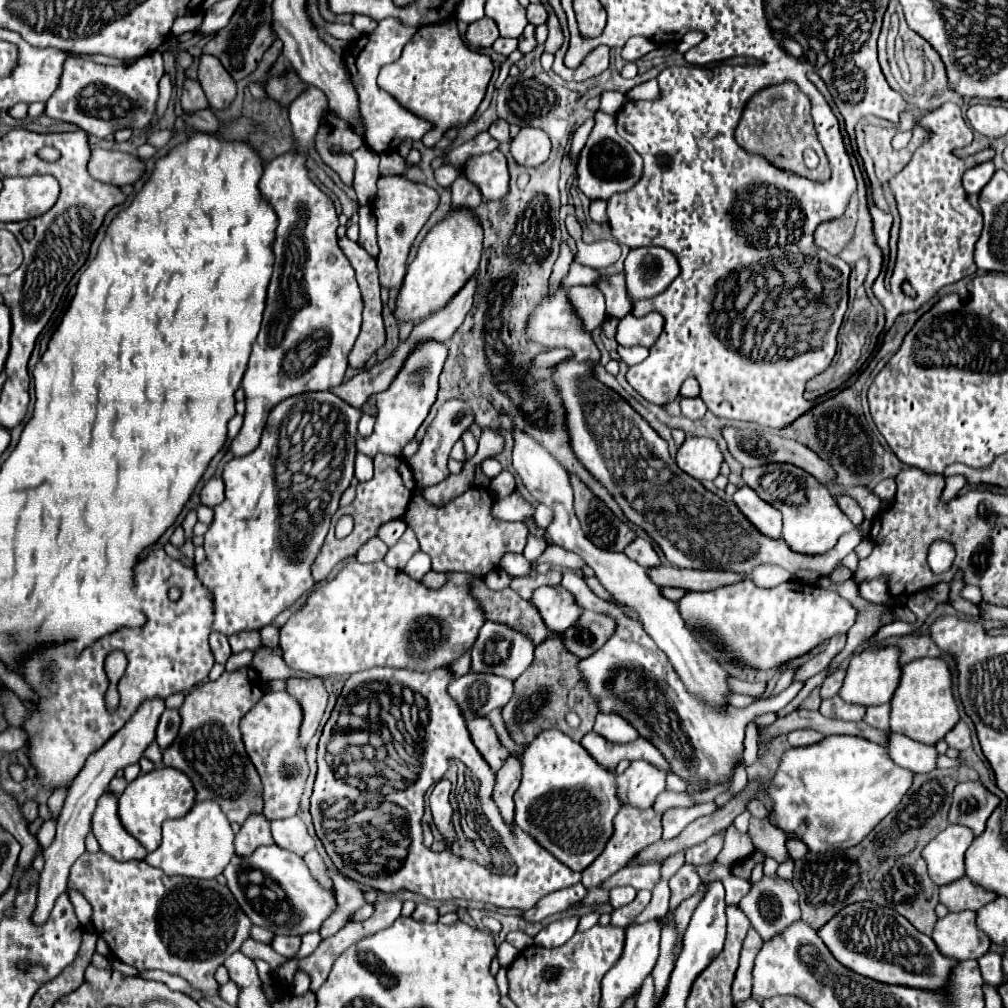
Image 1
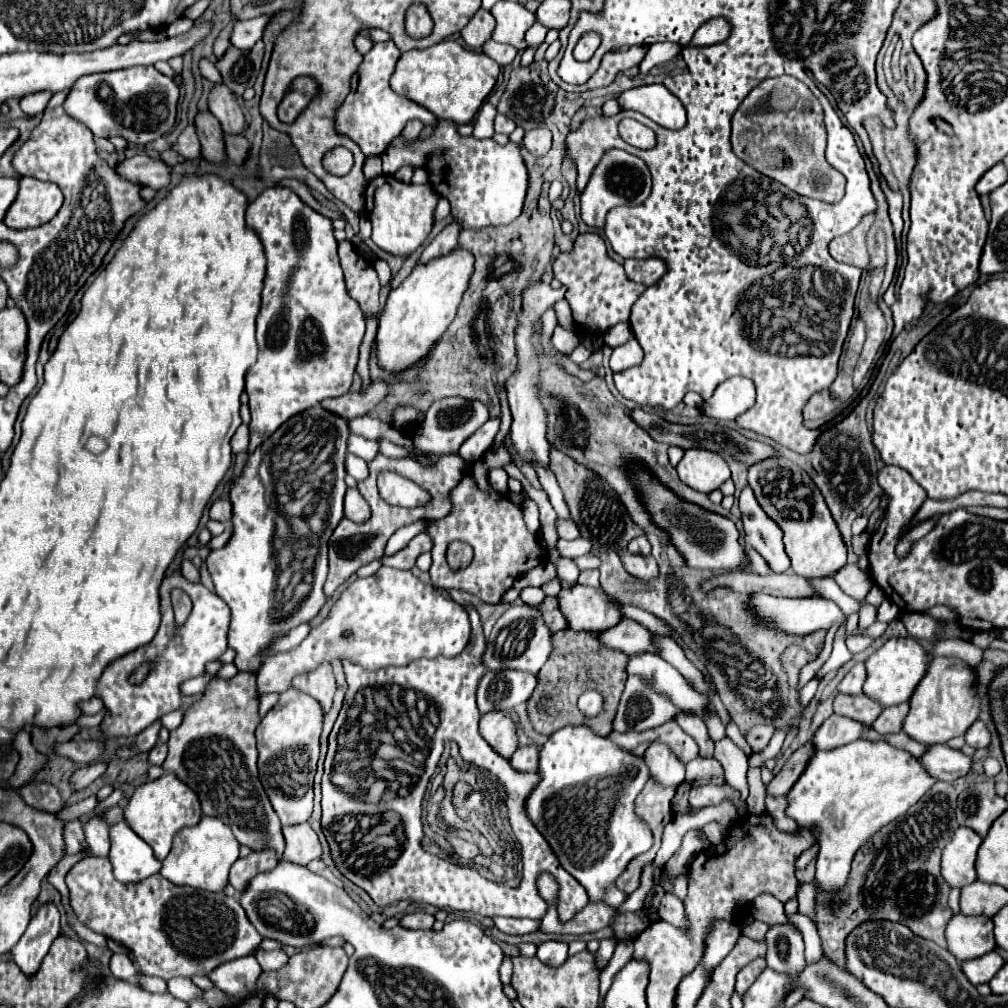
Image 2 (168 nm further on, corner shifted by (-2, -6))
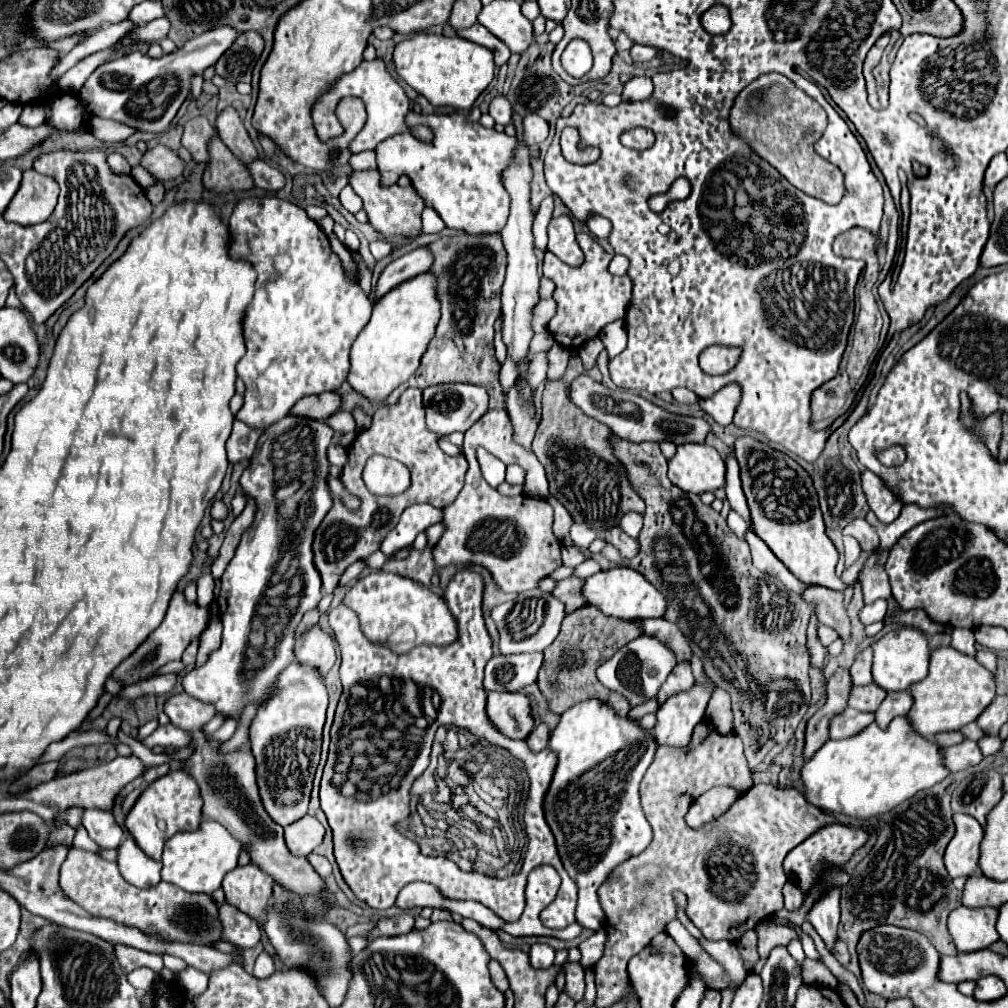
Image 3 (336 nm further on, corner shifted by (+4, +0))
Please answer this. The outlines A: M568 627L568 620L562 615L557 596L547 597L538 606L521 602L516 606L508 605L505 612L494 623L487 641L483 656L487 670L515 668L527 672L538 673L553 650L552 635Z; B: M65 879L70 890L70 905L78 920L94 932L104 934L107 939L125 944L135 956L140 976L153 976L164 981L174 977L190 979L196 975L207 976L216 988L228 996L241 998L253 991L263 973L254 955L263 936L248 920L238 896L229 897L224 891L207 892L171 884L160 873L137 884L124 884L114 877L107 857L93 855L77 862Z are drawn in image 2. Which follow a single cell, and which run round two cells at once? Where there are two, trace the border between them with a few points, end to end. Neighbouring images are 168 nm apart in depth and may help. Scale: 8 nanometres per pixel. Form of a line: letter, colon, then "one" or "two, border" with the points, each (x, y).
A: two, border (538, 606), (538, 611), (545, 624), (553, 632)
B: two, border (253, 954), (241, 955), (224, 961), (206, 975)

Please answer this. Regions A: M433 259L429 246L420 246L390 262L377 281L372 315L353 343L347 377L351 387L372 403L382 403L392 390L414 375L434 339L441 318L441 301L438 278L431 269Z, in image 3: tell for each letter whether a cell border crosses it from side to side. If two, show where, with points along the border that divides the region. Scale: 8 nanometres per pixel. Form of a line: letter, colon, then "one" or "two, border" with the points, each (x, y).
A: two, border (430, 269), (408, 277), (375, 299)

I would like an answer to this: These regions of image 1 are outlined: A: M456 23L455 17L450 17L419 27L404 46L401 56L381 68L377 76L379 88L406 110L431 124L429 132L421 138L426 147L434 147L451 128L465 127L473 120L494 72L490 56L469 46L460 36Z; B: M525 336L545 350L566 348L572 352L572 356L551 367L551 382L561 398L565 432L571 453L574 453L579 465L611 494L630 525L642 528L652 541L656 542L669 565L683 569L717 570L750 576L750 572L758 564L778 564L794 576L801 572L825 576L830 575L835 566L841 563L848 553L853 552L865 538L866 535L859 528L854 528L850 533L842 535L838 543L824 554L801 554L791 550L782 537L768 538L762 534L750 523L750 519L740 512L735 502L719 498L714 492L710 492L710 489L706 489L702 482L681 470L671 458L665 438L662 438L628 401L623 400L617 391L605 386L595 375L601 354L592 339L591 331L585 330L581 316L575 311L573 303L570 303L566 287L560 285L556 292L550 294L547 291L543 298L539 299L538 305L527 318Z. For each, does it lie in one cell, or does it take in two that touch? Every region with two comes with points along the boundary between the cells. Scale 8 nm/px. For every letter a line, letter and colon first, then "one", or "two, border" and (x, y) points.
A: one
B: one

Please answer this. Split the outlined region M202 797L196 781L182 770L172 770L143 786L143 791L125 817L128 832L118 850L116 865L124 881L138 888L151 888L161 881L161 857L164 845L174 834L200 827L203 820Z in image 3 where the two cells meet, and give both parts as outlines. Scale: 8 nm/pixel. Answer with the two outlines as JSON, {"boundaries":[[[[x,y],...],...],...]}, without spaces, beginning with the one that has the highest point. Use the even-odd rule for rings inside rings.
{"boundaries":[[[[172,770],[165,776],[157,778],[151,784],[143,786],[143,791],[136,800],[132,809],[125,817],[125,828],[152,860],[161,861],[164,845],[174,834],[189,832],[200,827],[203,820],[201,809],[202,797],[196,781],[182,770]]],[[[125,835],[119,845],[116,865],[124,881],[138,888],[151,888],[161,881],[161,861],[155,861],[136,845],[131,835]]]]}

